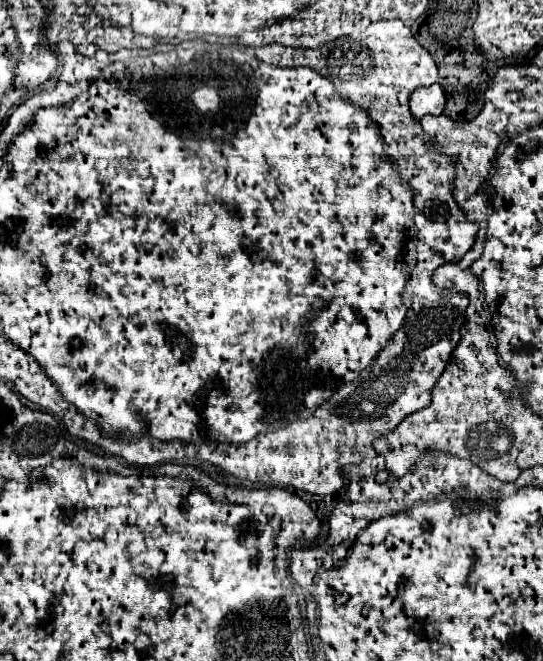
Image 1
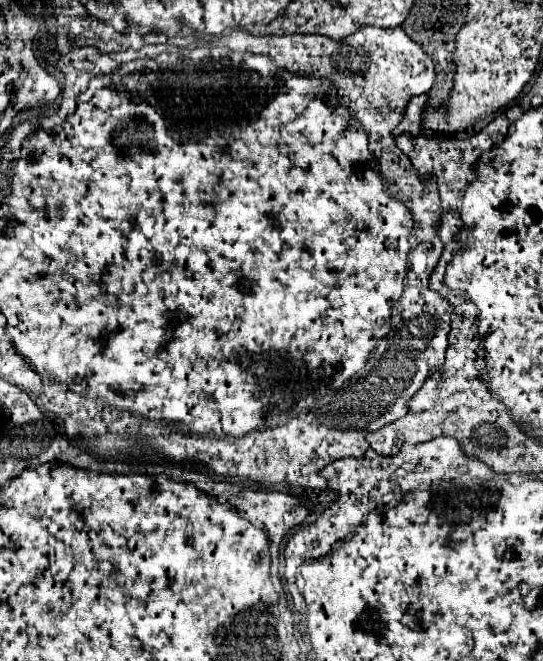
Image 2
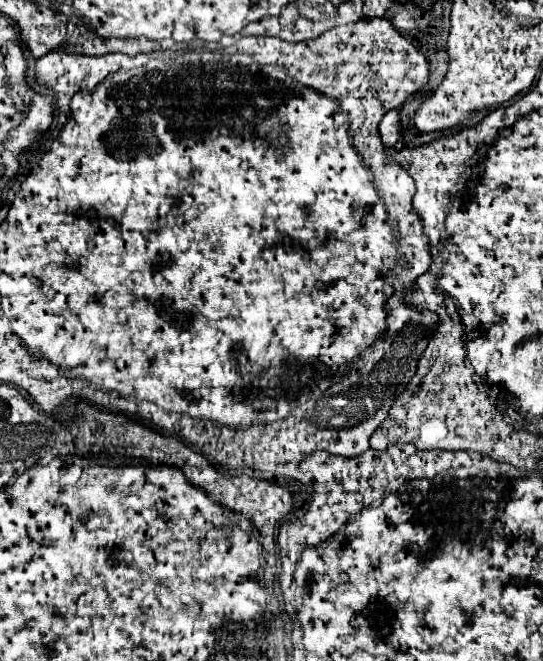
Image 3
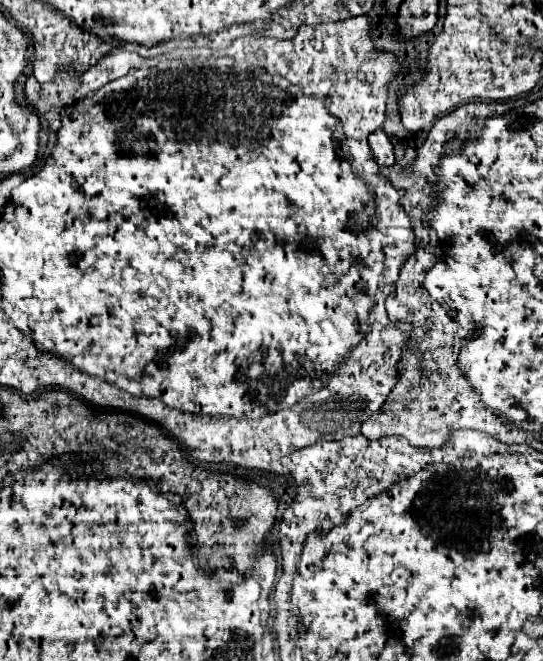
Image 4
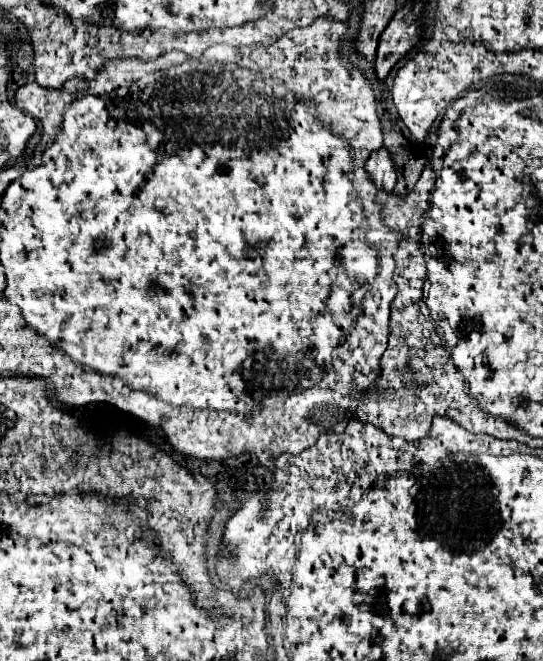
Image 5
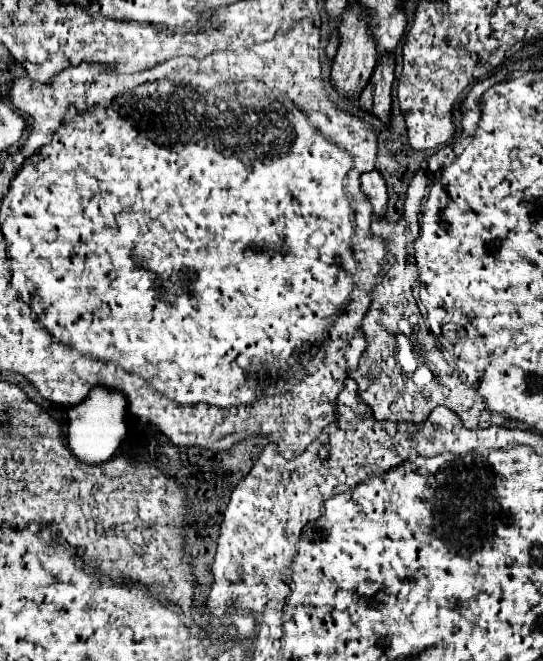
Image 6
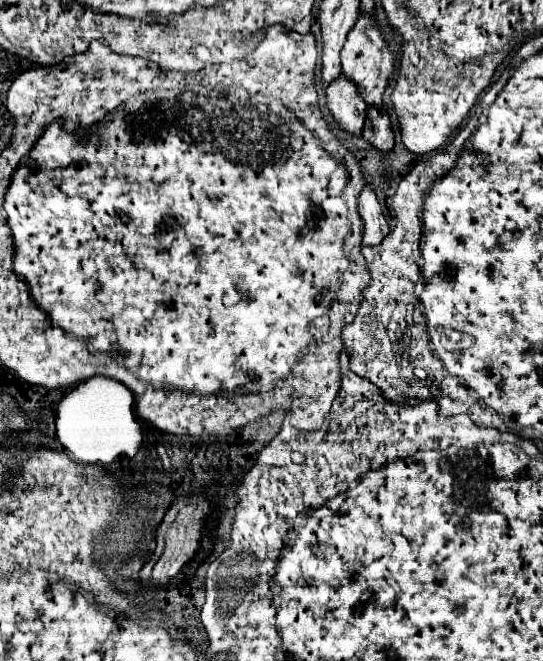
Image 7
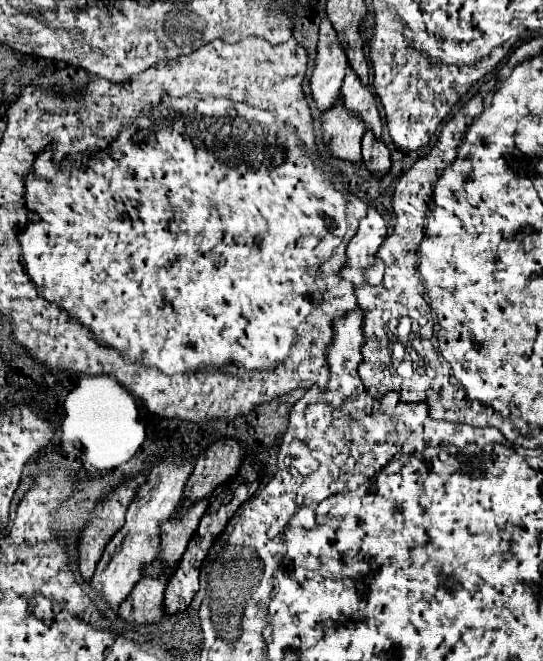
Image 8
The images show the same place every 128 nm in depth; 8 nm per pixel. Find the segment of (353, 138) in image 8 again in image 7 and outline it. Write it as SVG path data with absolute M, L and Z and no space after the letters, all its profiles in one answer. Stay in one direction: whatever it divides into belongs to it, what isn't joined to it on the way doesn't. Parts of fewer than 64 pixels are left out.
M340 76L336 82L332 82L326 88L326 104L342 130L354 136L362 132L366 118L366 104L358 94L358 88L350 80Z

